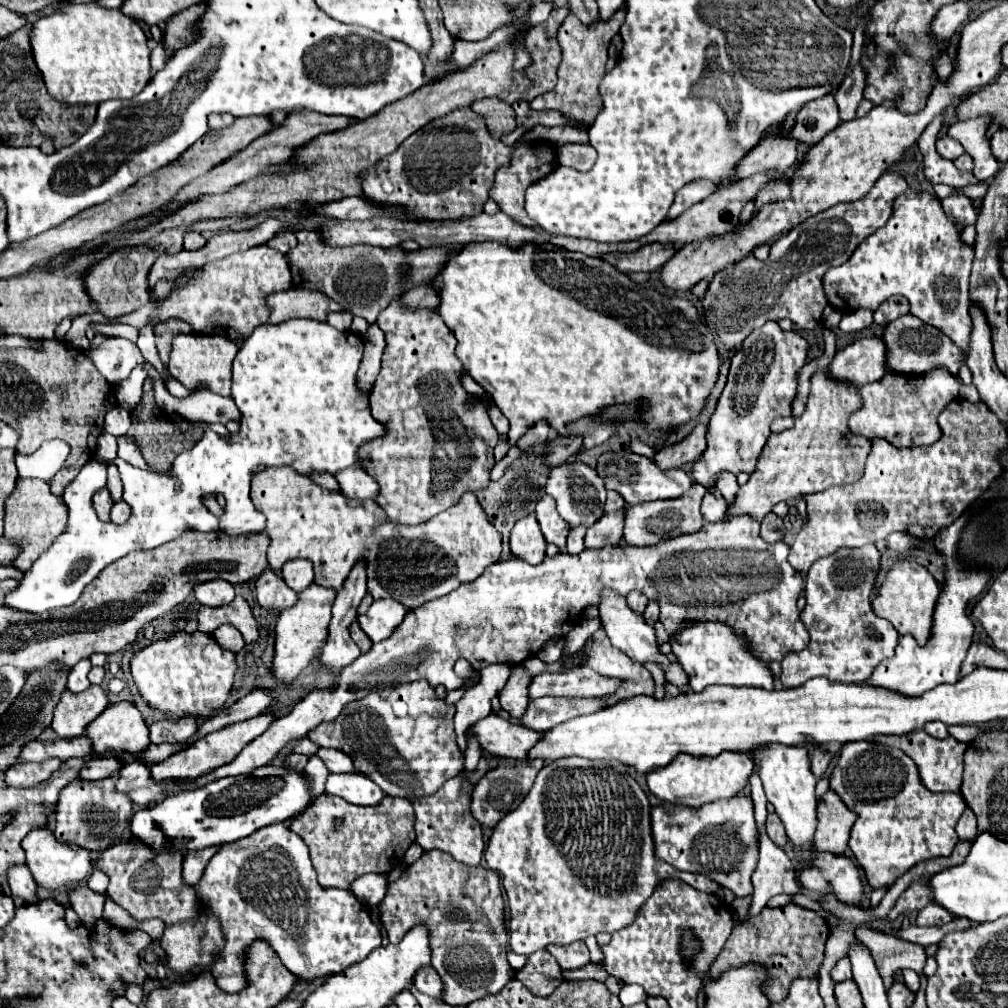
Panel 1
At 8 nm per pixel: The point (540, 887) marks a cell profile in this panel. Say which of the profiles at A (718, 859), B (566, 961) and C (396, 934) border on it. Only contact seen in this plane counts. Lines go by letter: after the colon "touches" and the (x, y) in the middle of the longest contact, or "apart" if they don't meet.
A: touches (670, 863)
B: touches (564, 944)
C: touches (505, 901)

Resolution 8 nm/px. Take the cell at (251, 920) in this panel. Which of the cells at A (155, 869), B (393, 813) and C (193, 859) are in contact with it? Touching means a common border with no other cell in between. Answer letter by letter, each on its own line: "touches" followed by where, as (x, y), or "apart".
A: touches (195, 894)
B: touches (311, 861)
C: touches (207, 864)

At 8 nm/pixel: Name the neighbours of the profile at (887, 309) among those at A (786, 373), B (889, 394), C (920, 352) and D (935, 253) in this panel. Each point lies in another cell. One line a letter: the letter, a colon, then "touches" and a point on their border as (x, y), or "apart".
A: apart
B: apart
C: touches (896, 319)
D: touches (894, 295)

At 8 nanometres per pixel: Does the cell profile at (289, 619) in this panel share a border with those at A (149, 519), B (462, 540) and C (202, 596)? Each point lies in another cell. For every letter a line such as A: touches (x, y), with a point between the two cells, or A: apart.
A: apart
B: touches (325, 586)
C: apart

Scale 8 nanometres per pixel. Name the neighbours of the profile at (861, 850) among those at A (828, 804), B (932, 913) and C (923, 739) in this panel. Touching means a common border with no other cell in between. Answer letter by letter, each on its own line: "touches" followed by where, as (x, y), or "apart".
A: touches (849, 809)
B: apart
C: touches (920, 775)

